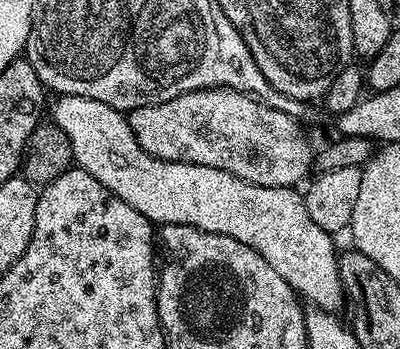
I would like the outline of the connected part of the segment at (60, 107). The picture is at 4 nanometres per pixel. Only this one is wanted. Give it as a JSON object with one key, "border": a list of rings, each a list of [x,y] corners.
{"border":[[[61,95],[55,100],[50,106],[51,121],[66,134],[73,163],[94,176],[94,180],[114,196],[126,200],[130,208],[142,212],[149,222],[197,226],[253,246],[305,303],[333,312],[345,309],[346,299],[338,272],[340,260],[338,249],[332,243],[335,242],[333,235],[314,224],[299,189],[259,186],[222,168],[155,158],[138,144],[127,117],[110,108],[110,104],[70,95]]]}

